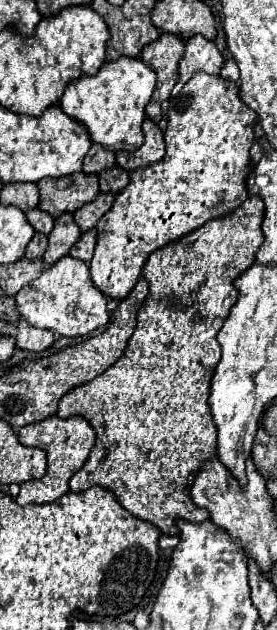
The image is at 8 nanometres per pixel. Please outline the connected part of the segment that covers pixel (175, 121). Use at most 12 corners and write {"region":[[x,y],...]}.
{"region":[[237,83],[169,99],[167,153],[97,223],[93,285],[147,257],[247,197],[257,123]]}

